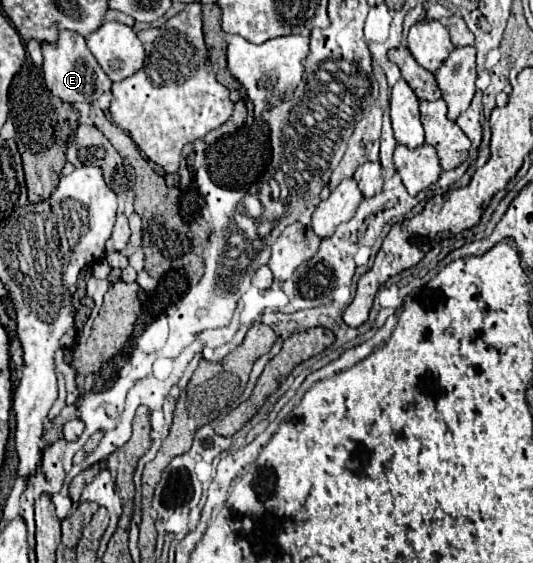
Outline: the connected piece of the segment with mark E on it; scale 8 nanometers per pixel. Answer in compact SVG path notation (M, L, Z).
M60 30L60 38L56 44L42 44L44 52L44 82L46 88L60 98L62 102L76 104L76 102L94 102L104 92L110 90L112 82L104 74L104 70L98 66L90 50L86 48L86 40L70 30Z

